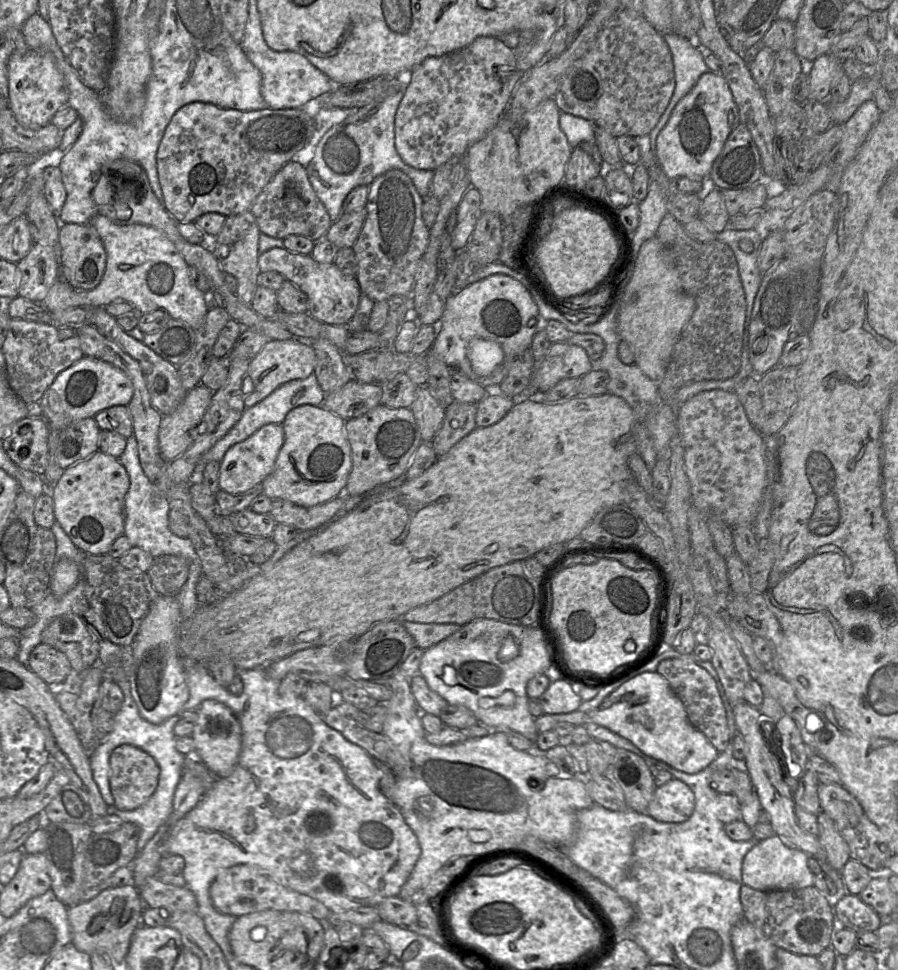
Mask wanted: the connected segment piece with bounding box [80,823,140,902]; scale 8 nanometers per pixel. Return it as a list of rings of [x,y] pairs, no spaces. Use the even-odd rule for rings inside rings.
[[[123,823],[116,831],[110,833],[92,833],[85,855],[84,879],[80,890],[80,902],[88,902],[102,891],[112,888],[112,875],[122,867],[132,866],[137,856],[137,841],[140,828],[133,823]]]

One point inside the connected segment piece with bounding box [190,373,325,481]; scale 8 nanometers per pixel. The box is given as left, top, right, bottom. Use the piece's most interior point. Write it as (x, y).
(273, 409)

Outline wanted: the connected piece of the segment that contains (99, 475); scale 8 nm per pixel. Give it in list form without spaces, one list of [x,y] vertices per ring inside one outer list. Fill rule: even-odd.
[[[97,450],[90,457],[64,469],[52,490],[55,520],[71,541],[88,554],[107,554],[113,541],[124,535],[124,500],[130,486],[129,475],[119,458]]]

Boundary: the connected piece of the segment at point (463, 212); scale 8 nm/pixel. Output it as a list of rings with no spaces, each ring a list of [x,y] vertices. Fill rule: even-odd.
[[[471,186],[457,207],[457,220],[451,243],[455,252],[465,249],[481,214],[481,195],[476,188]]]

